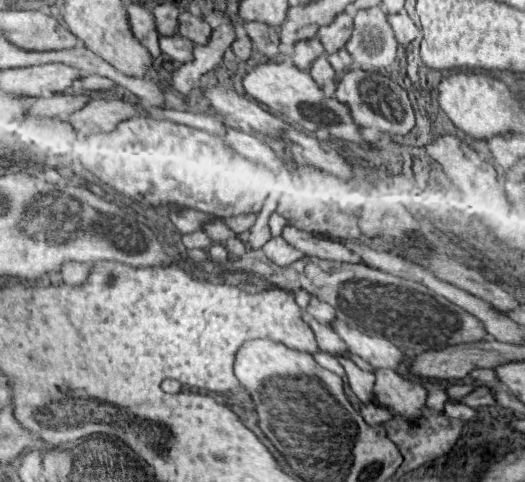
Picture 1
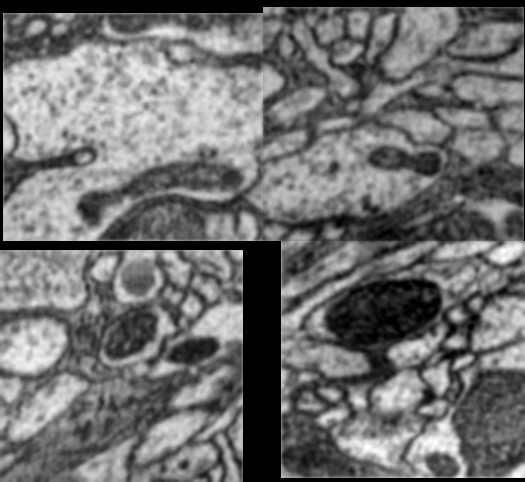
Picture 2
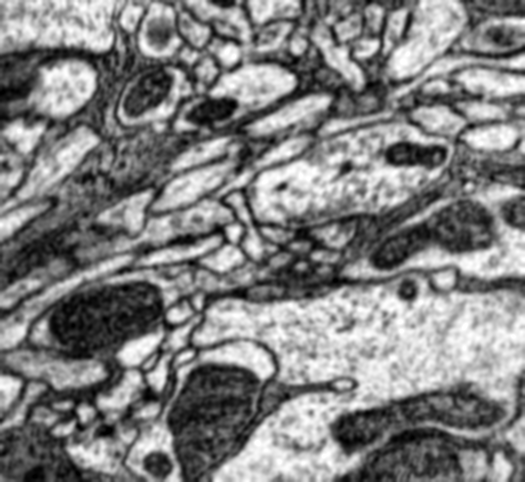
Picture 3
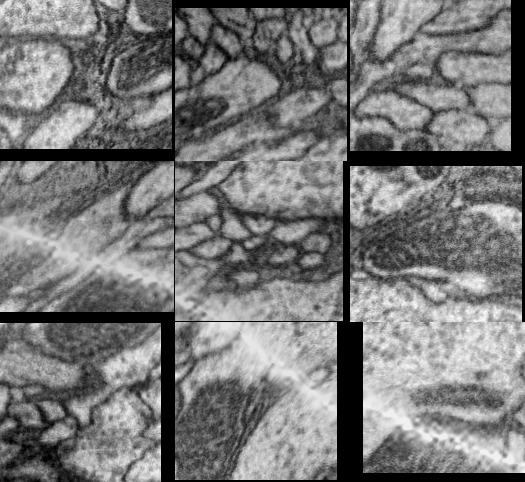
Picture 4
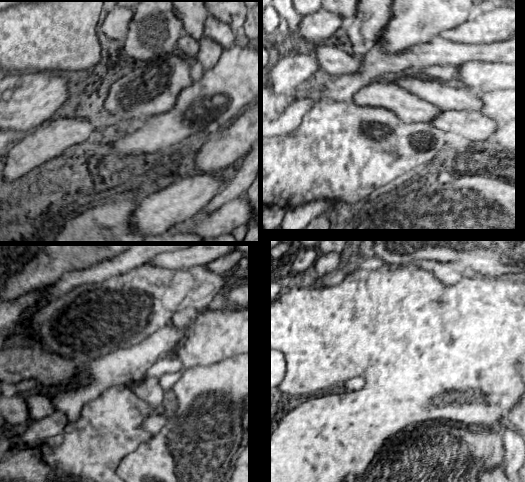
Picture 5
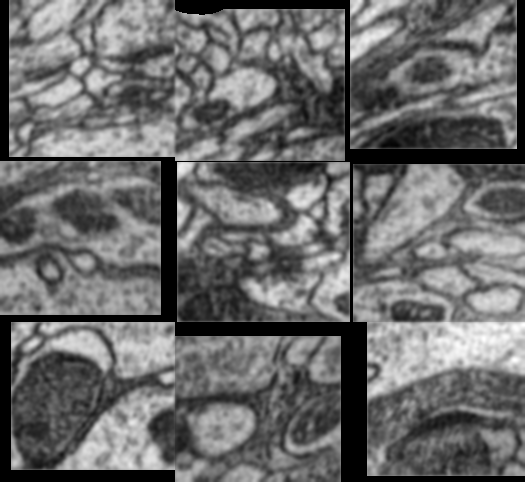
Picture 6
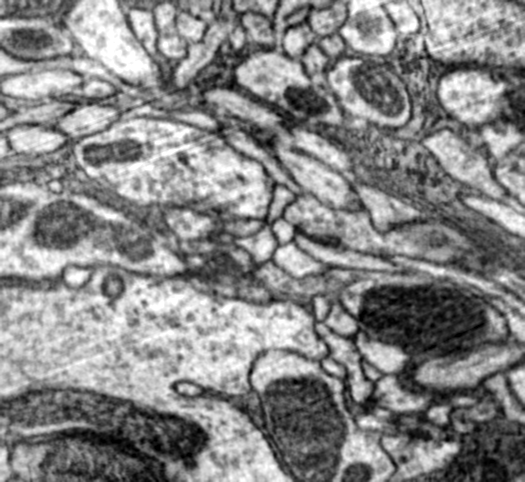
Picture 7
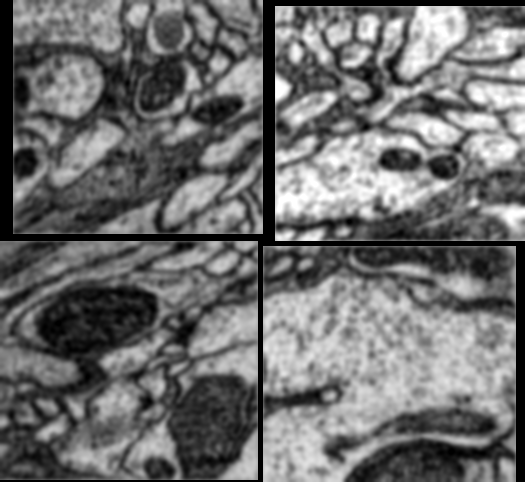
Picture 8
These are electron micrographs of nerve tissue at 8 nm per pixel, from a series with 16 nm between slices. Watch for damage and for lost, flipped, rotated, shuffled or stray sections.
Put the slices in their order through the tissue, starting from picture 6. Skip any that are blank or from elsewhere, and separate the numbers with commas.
6, 7, 3, 1, 2, 8, 4, 5

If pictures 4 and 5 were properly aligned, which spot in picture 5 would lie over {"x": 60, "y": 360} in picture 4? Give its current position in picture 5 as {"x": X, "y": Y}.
{"x": 59, "y": 357}

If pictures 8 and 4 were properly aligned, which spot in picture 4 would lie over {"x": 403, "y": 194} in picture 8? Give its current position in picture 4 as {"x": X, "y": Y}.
{"x": 391, "y": 196}

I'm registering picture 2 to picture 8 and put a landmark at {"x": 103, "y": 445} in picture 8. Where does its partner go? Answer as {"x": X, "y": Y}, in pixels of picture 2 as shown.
{"x": 383, "y": 436}

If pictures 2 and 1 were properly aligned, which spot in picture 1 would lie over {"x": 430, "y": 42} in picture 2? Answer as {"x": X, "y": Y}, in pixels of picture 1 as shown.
{"x": 93, "y": 35}

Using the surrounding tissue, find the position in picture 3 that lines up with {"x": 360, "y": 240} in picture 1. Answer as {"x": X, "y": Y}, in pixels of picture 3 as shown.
{"x": 140, "y": 242}

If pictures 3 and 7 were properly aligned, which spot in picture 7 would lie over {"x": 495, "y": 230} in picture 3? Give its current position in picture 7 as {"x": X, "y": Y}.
{"x": 28, "y": 230}

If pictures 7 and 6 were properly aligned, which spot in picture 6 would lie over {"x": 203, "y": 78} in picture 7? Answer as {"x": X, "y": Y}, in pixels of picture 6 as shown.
{"x": 306, "y": 89}

